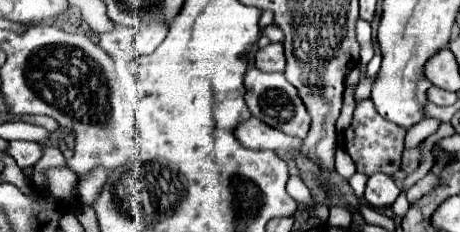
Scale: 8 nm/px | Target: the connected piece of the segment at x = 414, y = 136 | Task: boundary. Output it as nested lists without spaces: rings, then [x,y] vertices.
[[[425,119],[409,129],[404,139],[405,149],[411,149],[425,138],[436,132],[441,122],[437,119]]]

